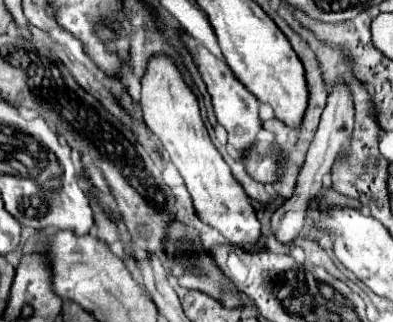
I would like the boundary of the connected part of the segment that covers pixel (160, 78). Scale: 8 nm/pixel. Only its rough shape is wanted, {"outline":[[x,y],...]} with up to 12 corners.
{"outline":[[148,59],[144,121],[198,217],[262,249],[248,195],[212,145],[176,61]]}

